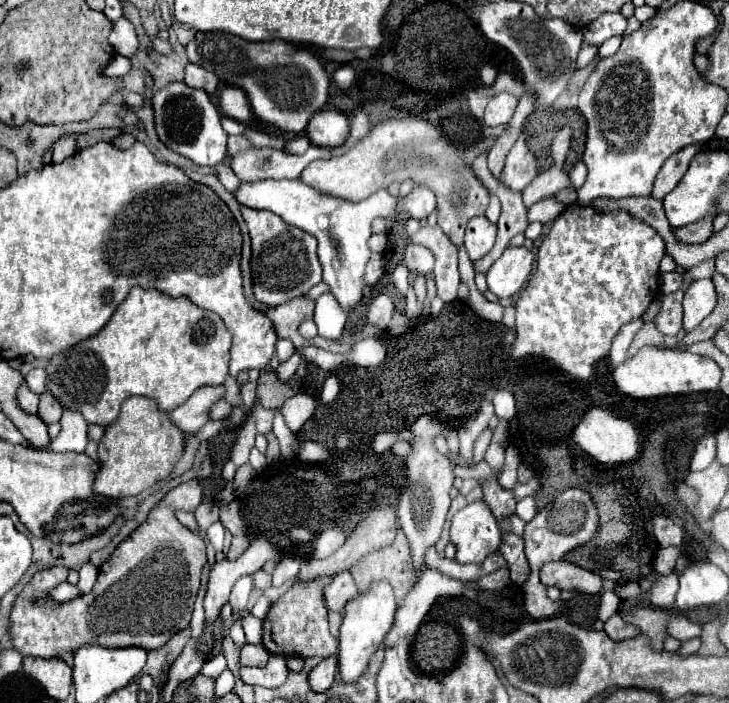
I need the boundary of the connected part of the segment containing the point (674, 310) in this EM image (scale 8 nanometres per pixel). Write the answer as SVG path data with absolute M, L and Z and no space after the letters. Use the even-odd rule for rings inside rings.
M685 272L683 274L683 284L677 292L671 292L671 294L663 294L663 306L661 306L661 312L659 316L653 320L655 326L659 328L659 332L667 334L667 336L675 336L679 330L681 330L681 318L683 318L683 310L681 310L681 300L683 300L683 294L685 290L689 288L689 284L693 282L691 274Z

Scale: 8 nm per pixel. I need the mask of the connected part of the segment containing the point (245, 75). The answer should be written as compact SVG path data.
M197 32L187 44L189 62L213 72L227 86L241 88L257 118L279 126L285 132L303 132L309 118L319 112L329 94L329 76L321 62L301 46L285 40L245 42L227 32Z

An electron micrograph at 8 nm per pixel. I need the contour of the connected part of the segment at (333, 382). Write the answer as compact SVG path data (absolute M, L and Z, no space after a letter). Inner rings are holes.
M329 374L323 382L323 390L321 390L321 396L323 395L339 395L343 392L343 382L337 374Z

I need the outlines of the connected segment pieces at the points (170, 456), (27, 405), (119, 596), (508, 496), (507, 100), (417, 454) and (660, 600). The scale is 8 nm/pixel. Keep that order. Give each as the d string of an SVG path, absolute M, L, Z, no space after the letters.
M127 398L127 402L121 406L117 422L107 426L105 436L99 442L101 470L95 478L93 490L109 498L141 494L143 490L151 488L153 482L165 480L173 472L185 452L185 438L187 434L183 434L183 430L169 420L169 412L159 410L151 398Z
M25 384L19 388L19 404L21 404L21 408L23 410L27 410L27 412L31 412L31 414L35 414L37 412L37 404L39 404L39 396L37 394L33 394Z
M197 480L183 482L183 484L179 484L177 488L173 488L171 492L167 492L167 494L163 496L163 500L151 510L151 514L147 516L147 520L145 520L139 528L135 528L135 530L131 532L131 536L129 536L125 542L121 542L121 544L115 548L115 552L111 554L111 558L99 568L99 580L97 580L97 584L95 584L95 588L93 588L91 594L83 594L83 596L79 596L79 598L75 598L75 600L71 600L71 602L55 602L55 600L49 596L49 592L51 592L51 588L55 588L55 586L59 586L59 584L67 580L69 570L62 566L53 566L53 568L39 570L39 572L31 578L31 582L25 584L23 592L21 592L19 598L15 600L15 606L11 608L11 626L9 626L7 632L9 632L9 636L11 636L13 650L17 650L17 652L23 654L23 656L61 658L61 652L75 652L75 650L79 650L79 646L139 646L139 648L147 648L147 650L153 650L153 648L163 646L175 632L183 630L183 628L189 624L189 620L191 620L193 602L195 602L195 596L197 596L197 590L199 590L199 584L201 584L201 570L203 570L203 566L205 566L205 556L207 556L205 540L203 540L199 534L195 534L195 532L191 532L189 528L185 528L185 526L177 520L175 510L195 512L199 504L201 504L201 486L199 486Z
M485 480L483 482L483 500L491 506L491 512L495 514L495 518L499 520L505 514L511 514L515 510L515 500L513 500L513 492L501 488L495 480Z
M507 92L503 94L497 94L495 98L491 98L491 102L487 104L485 108L485 116L483 116L483 122L485 126L499 126L499 124L507 124L515 112L515 106L517 106L519 98L517 96L511 96Z
M419 416L417 422L411 426L411 430L415 432L415 442L413 442L413 452L405 458L407 464L407 486L399 498L397 504L397 518L399 518L399 526L403 528L411 548L413 548L413 560L415 560L415 568L419 568L423 564L423 552L427 546L433 546L441 534L451 498L449 498L449 490L453 486L453 472L449 468L449 460L447 456L439 454L433 444L431 438L439 434L439 422L433 420L431 416Z
M677 575L661 576L658 578L648 600L654 607L672 609L678 588L679 582Z

